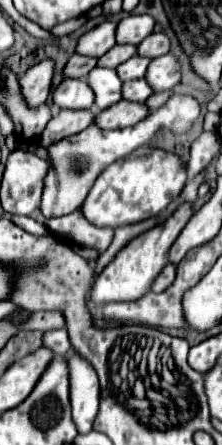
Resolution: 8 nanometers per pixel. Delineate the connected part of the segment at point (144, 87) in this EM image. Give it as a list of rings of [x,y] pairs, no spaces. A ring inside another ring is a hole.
[[[135,79],[135,81],[123,83],[123,99],[145,103],[149,95],[153,95],[153,87],[147,83],[147,79]]]

